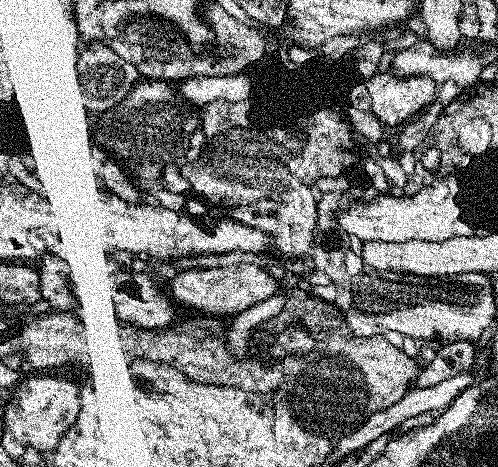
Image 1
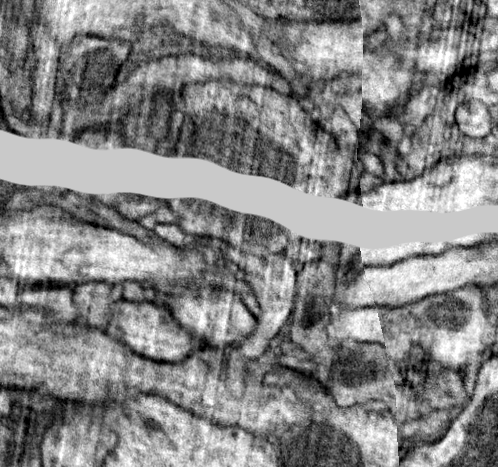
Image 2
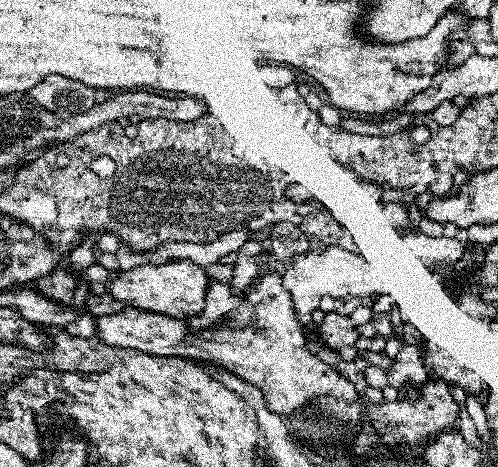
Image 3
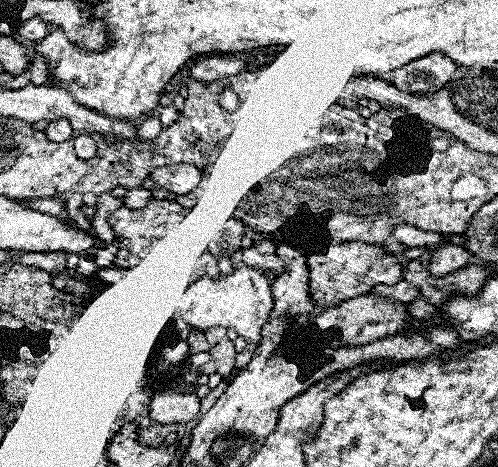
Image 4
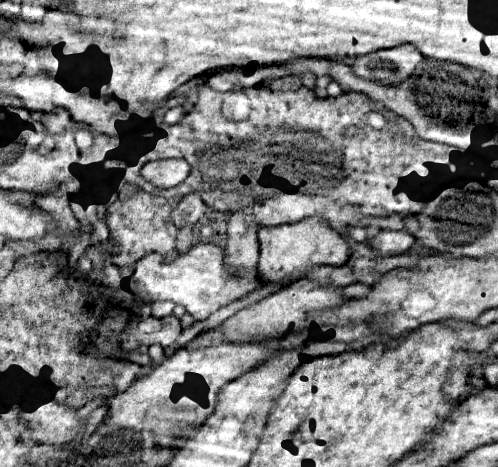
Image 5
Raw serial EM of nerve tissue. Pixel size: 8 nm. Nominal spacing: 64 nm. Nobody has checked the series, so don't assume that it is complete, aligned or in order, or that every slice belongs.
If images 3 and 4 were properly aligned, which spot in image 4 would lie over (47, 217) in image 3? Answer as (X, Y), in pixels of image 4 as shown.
(461, 200)

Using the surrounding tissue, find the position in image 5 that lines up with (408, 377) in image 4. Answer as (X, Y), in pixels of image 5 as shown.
(349, 362)

